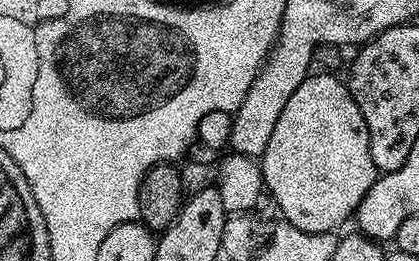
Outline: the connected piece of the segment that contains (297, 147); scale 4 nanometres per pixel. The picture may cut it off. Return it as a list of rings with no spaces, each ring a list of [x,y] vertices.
[[[330,72],[311,73],[292,92],[292,100],[284,104],[276,129],[268,140],[268,148],[263,152],[260,165],[265,189],[274,197],[278,210],[291,226],[309,234],[328,234],[337,231],[341,222],[355,217],[360,200],[372,188],[380,172],[372,164],[372,152],[368,144],[368,124],[356,108],[356,100],[350,94],[350,87]]]

